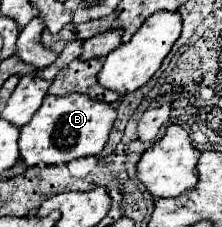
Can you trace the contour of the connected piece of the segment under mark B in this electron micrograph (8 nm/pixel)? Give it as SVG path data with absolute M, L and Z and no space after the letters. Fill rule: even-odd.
M85 94L71 96L45 96L41 108L35 112L29 124L21 128L19 136L19 152L27 166L37 164L69 164L75 158L95 156L103 150L109 130L113 128L117 112L111 104L91 100Z

